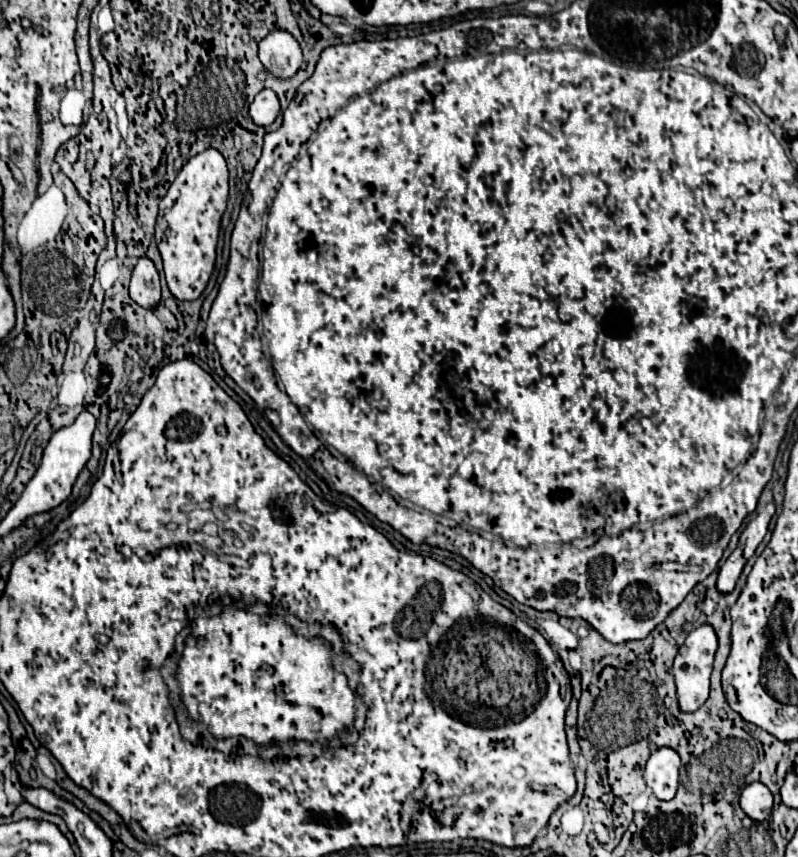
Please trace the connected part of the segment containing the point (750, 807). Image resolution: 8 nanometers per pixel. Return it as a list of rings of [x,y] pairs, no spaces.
[[[752,782],[742,790],[740,806],[752,820],[766,820],[772,812],[772,792],[762,782]]]

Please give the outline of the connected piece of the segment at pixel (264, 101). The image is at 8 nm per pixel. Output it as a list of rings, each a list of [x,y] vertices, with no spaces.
[[[262,88],[254,102],[250,104],[250,116],[258,126],[268,126],[276,120],[276,116],[280,114],[280,104],[278,104],[278,96],[274,90],[270,88]]]

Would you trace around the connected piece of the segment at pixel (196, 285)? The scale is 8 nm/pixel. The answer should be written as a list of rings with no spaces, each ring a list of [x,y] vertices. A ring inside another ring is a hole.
[[[206,148],[190,158],[162,198],[156,220],[156,244],[174,298],[196,300],[204,292],[215,267],[216,246],[227,200],[228,168],[224,156],[216,148]]]

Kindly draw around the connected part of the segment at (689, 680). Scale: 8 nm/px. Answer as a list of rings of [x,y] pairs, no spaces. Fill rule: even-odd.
[[[702,624],[702,626],[694,628],[686,636],[684,644],[678,648],[678,654],[674,658],[674,676],[676,676],[676,688],[678,688],[678,702],[684,712],[694,712],[706,702],[716,648],[718,648],[718,638],[710,624]]]

